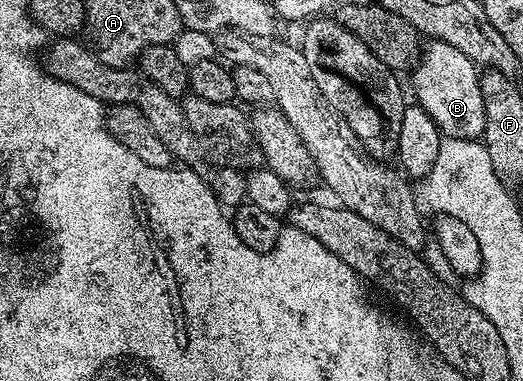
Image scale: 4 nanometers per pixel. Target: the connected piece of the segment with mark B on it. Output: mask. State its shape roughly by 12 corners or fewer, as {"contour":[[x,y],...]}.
{"contour":[[432,39],[413,68],[414,103],[444,137],[485,130],[480,69]]}

